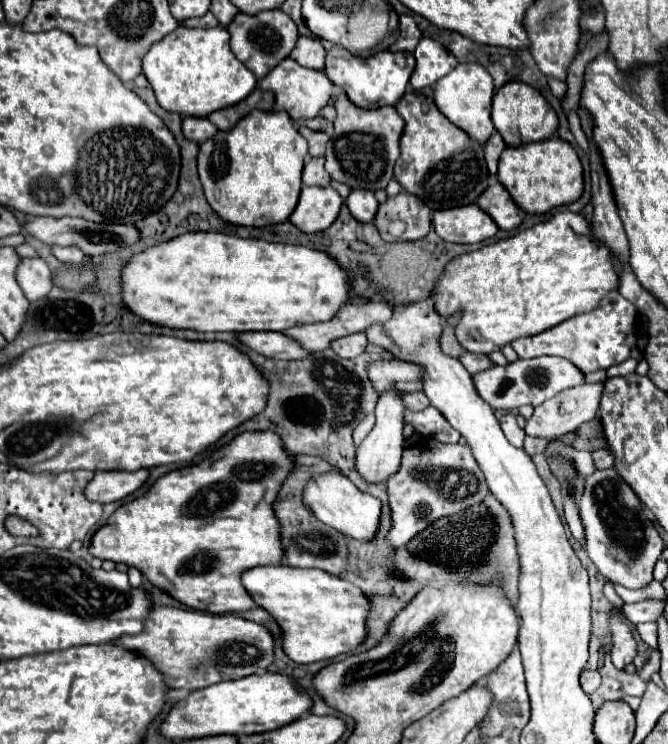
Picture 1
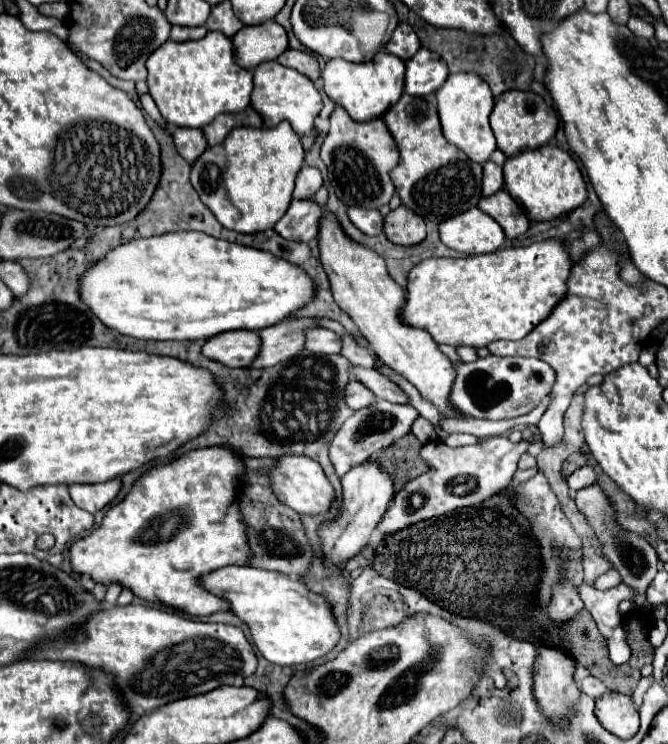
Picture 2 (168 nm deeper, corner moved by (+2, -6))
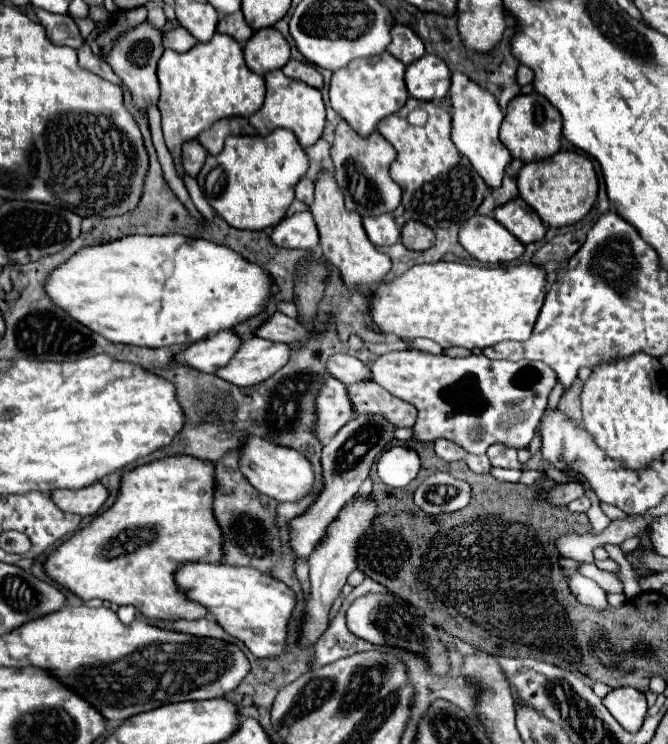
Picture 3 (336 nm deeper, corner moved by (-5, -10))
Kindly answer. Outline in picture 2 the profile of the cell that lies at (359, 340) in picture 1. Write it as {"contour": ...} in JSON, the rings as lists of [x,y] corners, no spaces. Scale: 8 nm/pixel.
{"contour":[[[312,328],[306,336],[306,348],[310,352],[322,352],[322,354],[338,354],[342,348],[340,338],[328,330],[328,328]]]}

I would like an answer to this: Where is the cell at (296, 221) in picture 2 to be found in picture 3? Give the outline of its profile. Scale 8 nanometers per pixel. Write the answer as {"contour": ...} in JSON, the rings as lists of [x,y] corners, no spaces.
{"contour":[[[297,212],[293,216],[287,216],[279,222],[279,226],[273,228],[271,240],[281,248],[303,248],[303,250],[315,250],[319,246],[319,234],[313,220],[313,214]]]}

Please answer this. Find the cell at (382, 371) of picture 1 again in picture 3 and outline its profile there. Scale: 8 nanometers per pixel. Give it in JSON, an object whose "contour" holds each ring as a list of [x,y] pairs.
{"contour":[[[327,378],[317,400],[317,412],[319,422],[315,422],[315,434],[321,440],[331,438],[331,432],[339,432],[339,428],[351,420],[355,406],[343,382]]]}

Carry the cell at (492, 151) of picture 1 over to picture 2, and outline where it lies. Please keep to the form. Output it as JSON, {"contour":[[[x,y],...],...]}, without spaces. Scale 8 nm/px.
{"contour":[[[494,150],[492,158],[484,164],[484,182],[482,182],[482,196],[492,196],[498,190],[504,188],[504,176],[502,176],[502,166],[506,162],[504,152]]]}

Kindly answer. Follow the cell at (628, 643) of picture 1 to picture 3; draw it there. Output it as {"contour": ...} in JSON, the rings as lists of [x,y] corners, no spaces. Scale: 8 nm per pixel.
{"contour":[[[575,572],[571,578],[569,578],[569,586],[571,586],[571,592],[573,596],[585,604],[585,606],[591,606],[595,610],[605,610],[609,608],[609,602],[607,602],[607,594],[589,578],[581,576],[579,572]]]}

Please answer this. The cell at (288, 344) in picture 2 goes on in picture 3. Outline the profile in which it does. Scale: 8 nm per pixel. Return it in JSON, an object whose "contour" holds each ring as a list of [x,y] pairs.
{"contour":[[[251,336],[243,340],[243,348],[239,348],[235,360],[231,360],[227,368],[219,368],[217,376],[235,386],[255,386],[271,378],[289,358],[291,348],[287,344]]]}

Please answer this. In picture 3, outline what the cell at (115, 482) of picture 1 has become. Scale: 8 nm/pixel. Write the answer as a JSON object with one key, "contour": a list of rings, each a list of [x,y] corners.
{"contour":[[[91,484],[81,490],[59,490],[51,494],[55,504],[65,512],[75,512],[79,516],[95,516],[99,508],[109,498],[109,490],[103,484]]]}

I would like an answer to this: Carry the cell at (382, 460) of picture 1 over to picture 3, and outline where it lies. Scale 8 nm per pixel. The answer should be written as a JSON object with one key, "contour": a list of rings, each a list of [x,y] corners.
{"contour":[[[359,494],[351,502],[343,506],[343,510],[337,514],[337,518],[329,524],[325,530],[325,536],[317,542],[315,550],[309,556],[309,566],[311,566],[311,602],[307,604],[305,612],[305,622],[303,622],[303,646],[315,644],[319,636],[327,630],[329,626],[329,608],[341,588],[347,582],[347,576],[357,568],[357,548],[359,540],[371,530],[371,524],[375,524],[379,512],[377,512],[377,502],[373,500],[371,494]]]}

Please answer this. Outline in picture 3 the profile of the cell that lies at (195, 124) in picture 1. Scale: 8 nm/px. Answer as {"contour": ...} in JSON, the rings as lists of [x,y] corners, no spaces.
{"contour":[[[197,138],[187,140],[187,142],[183,144],[183,168],[185,168],[185,172],[195,178],[195,176],[199,174],[201,166],[205,164],[205,158],[207,158],[207,156],[209,156],[209,154],[207,154],[205,146],[201,146],[201,142],[199,142]]]}

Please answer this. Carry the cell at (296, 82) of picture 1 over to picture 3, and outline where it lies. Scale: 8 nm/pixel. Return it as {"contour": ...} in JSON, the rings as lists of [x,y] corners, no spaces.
{"contour":[[[281,70],[267,72],[265,82],[267,82],[267,96],[261,110],[249,118],[251,126],[255,126],[261,136],[267,136],[275,128],[289,128],[295,132],[303,148],[315,144],[321,138],[325,126],[325,104],[321,92],[301,80],[285,76]]]}

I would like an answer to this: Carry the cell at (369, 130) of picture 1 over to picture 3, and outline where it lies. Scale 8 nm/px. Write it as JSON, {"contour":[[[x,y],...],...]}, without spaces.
{"contour":[[[341,120],[335,128],[331,158],[335,164],[335,180],[341,188],[347,210],[361,216],[379,216],[395,212],[395,208],[401,204],[401,188],[389,176],[389,166],[395,162],[397,152],[379,132],[361,138],[345,120]]]}

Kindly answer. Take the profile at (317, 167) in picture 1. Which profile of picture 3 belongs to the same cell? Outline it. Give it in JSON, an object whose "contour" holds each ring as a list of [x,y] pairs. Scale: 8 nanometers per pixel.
{"contour":[[[301,178],[297,188],[295,188],[295,198],[305,202],[305,204],[311,204],[313,202],[313,192],[315,192],[315,182],[309,180],[309,178]]]}

